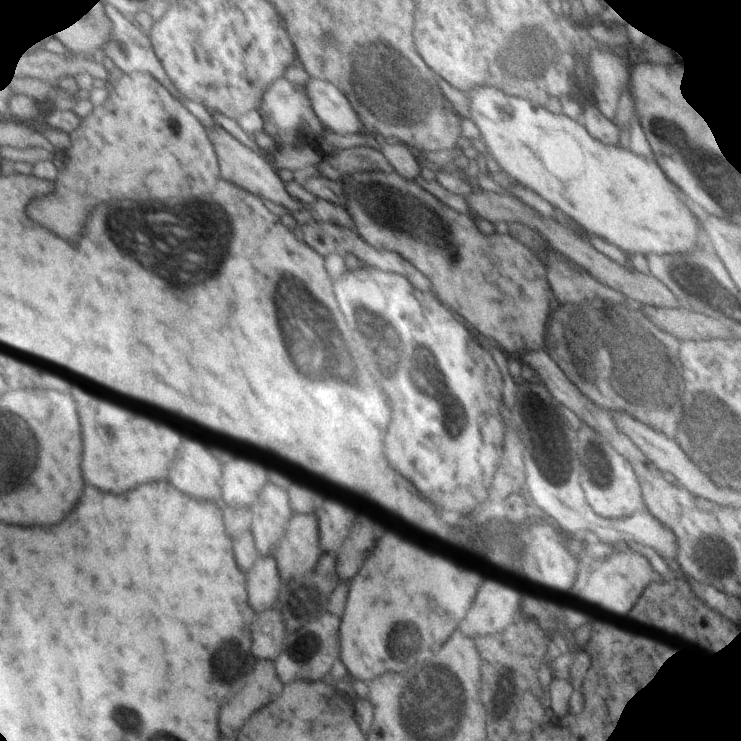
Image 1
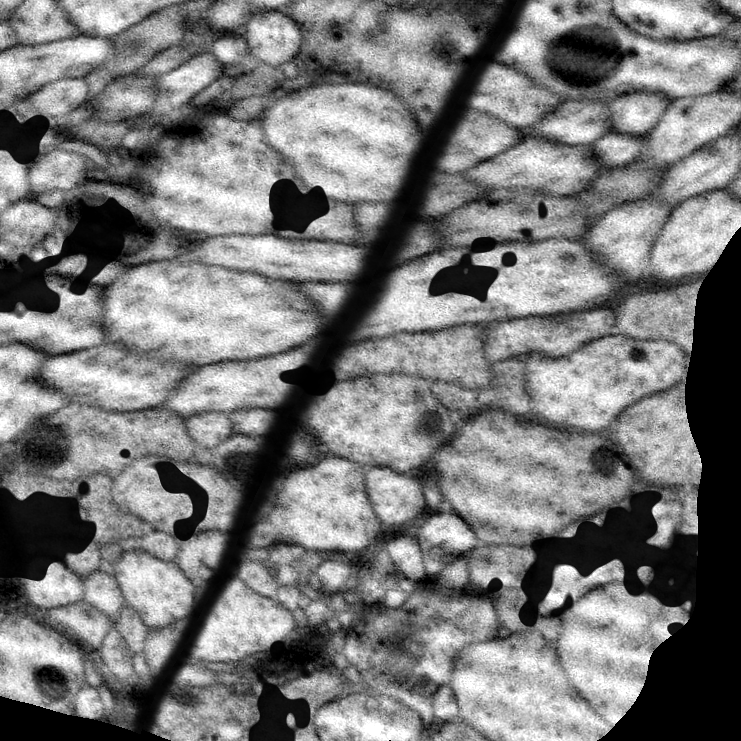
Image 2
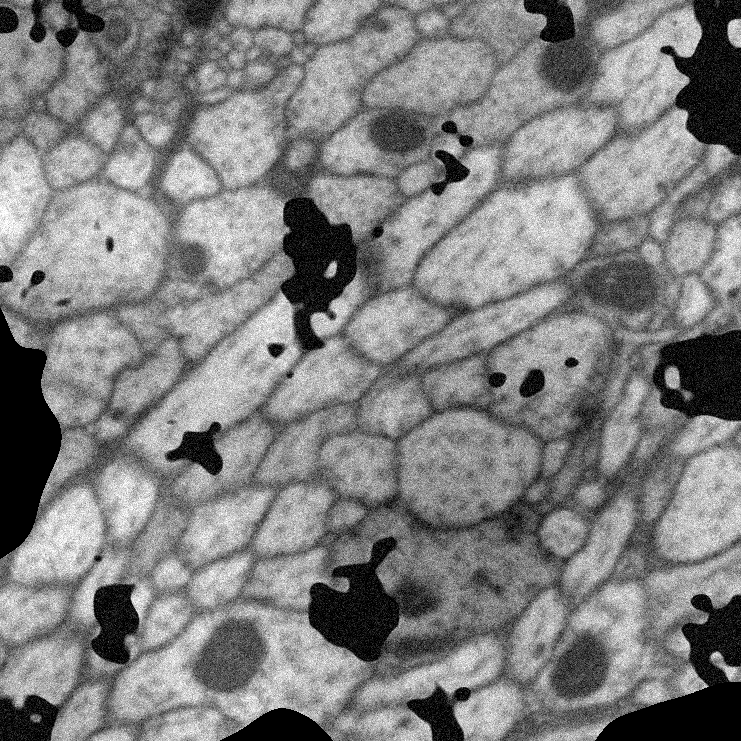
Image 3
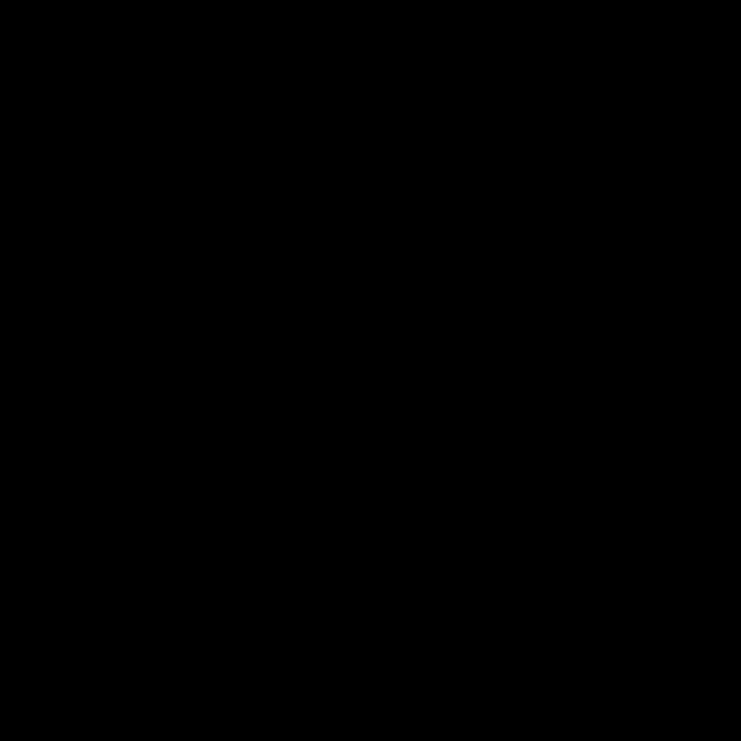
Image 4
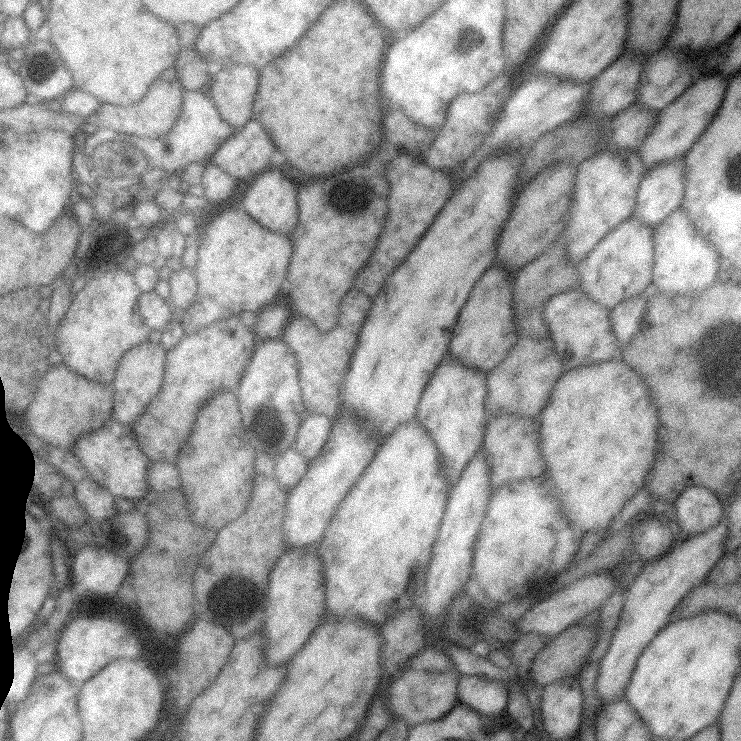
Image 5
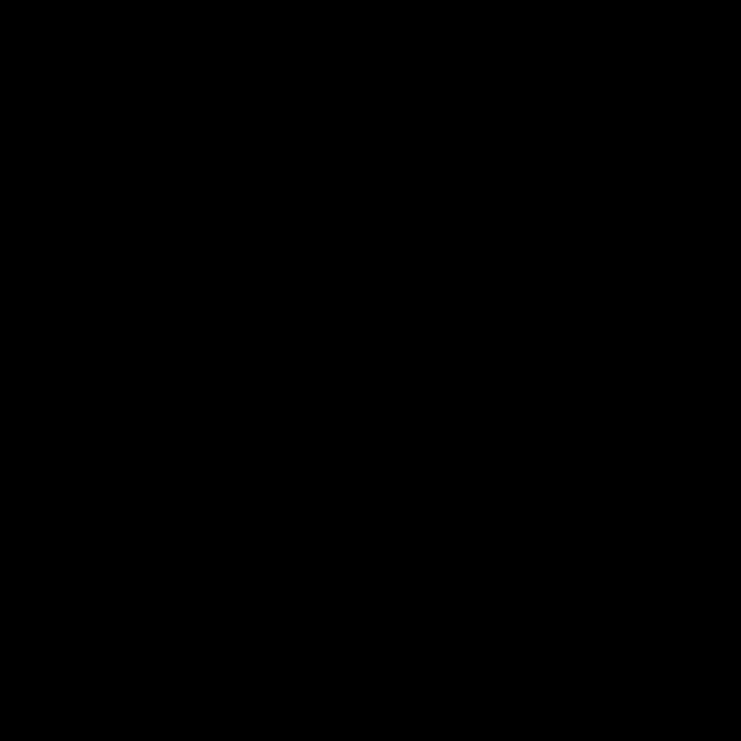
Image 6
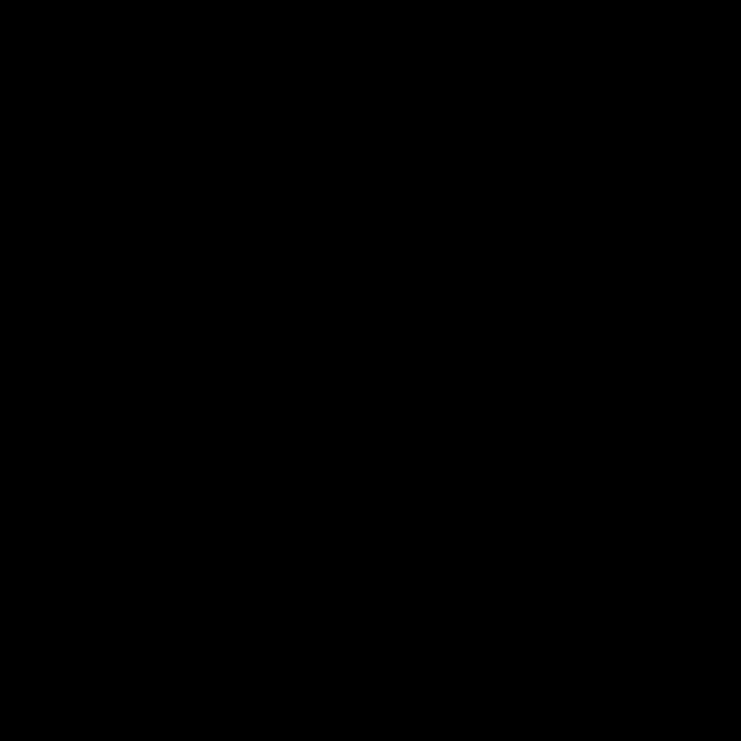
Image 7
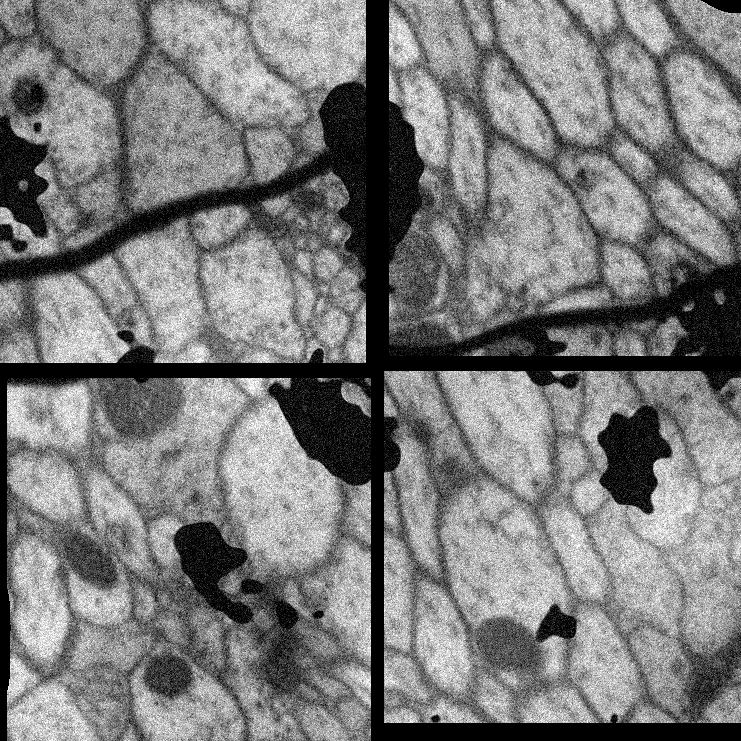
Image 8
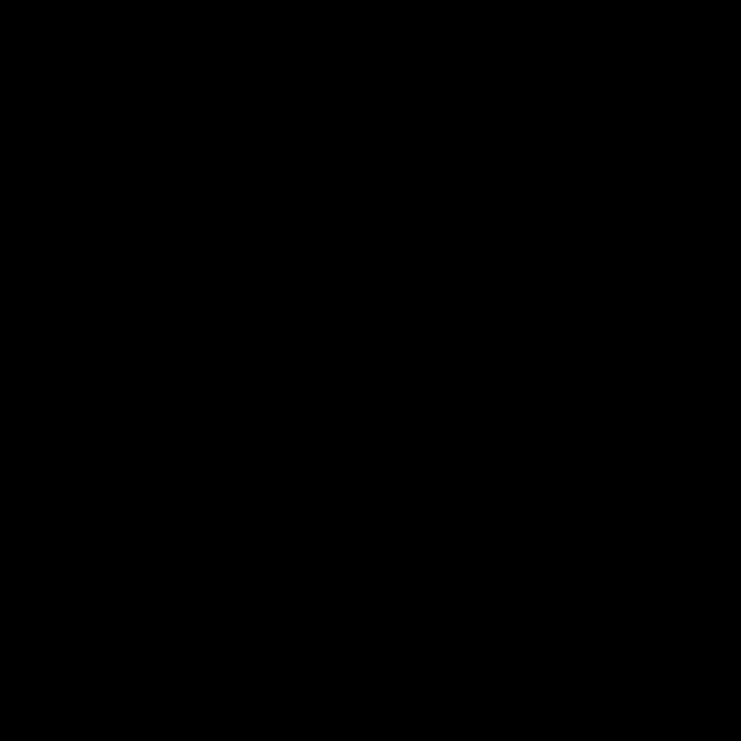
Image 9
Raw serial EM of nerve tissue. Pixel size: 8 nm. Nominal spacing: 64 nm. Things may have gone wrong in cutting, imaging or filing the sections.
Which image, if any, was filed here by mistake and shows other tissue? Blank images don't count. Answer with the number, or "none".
1

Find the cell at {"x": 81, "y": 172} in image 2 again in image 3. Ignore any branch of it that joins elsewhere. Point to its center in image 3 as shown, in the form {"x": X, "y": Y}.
{"x": 695, "y": 302}

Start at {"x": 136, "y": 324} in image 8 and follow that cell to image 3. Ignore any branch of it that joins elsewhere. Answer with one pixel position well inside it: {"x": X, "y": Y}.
{"x": 349, "y": 208}

